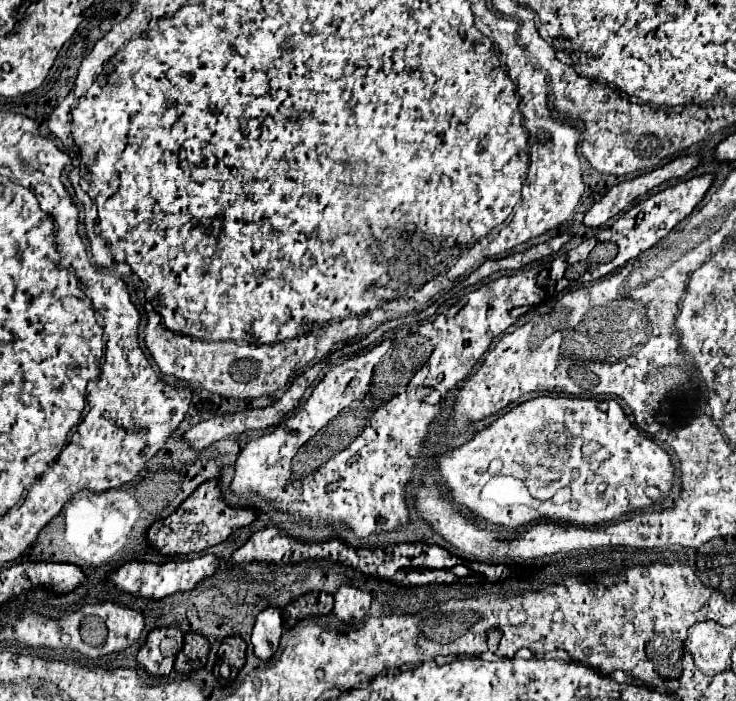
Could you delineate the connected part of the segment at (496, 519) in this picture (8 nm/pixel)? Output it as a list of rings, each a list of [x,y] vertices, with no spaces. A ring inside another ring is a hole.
[[[548,395],[519,404],[515,410],[497,418],[489,428],[477,432],[465,446],[438,457],[436,470],[445,479],[455,502],[467,506],[473,514],[491,524],[505,526],[509,532],[537,520],[573,524],[616,521],[627,512],[645,509],[652,504],[645,495],[648,486],[655,486],[666,496],[670,495],[671,480],[675,478],[669,454],[641,434],[615,400],[609,400],[609,408],[599,408],[595,399]],[[563,488],[569,488],[571,496],[563,496]]]

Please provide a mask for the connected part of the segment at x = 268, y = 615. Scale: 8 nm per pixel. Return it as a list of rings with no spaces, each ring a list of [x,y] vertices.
[[[269,606],[265,608],[265,612],[259,612],[253,624],[253,636],[251,636],[255,656],[267,662],[279,648],[281,632],[283,632],[281,610],[277,606]]]

